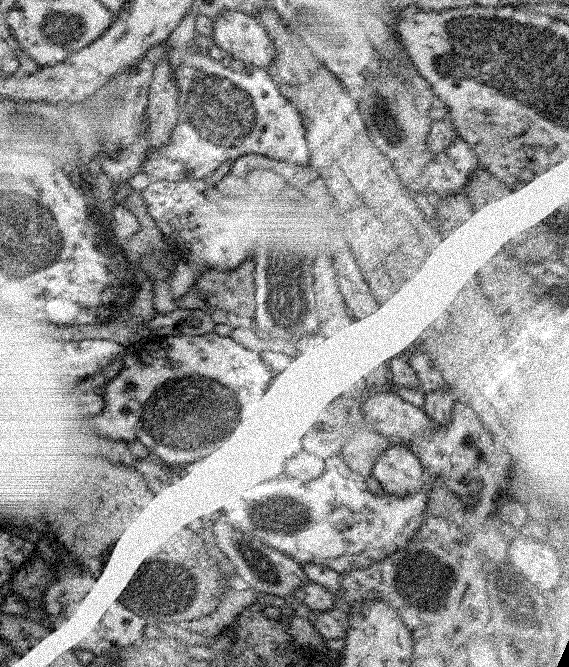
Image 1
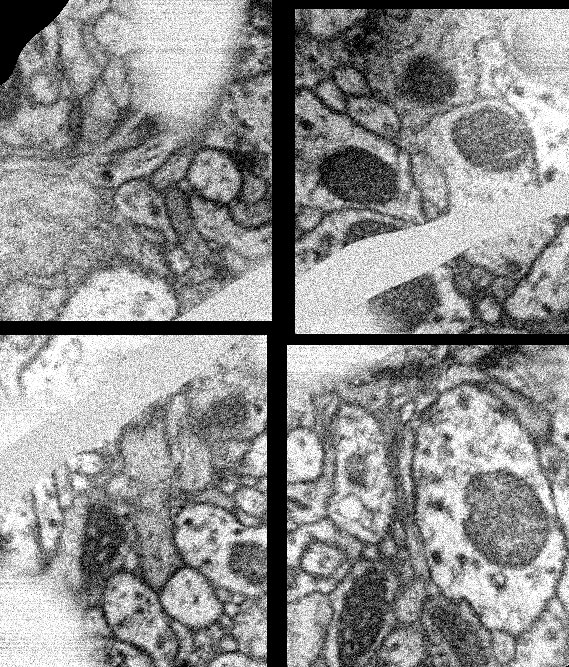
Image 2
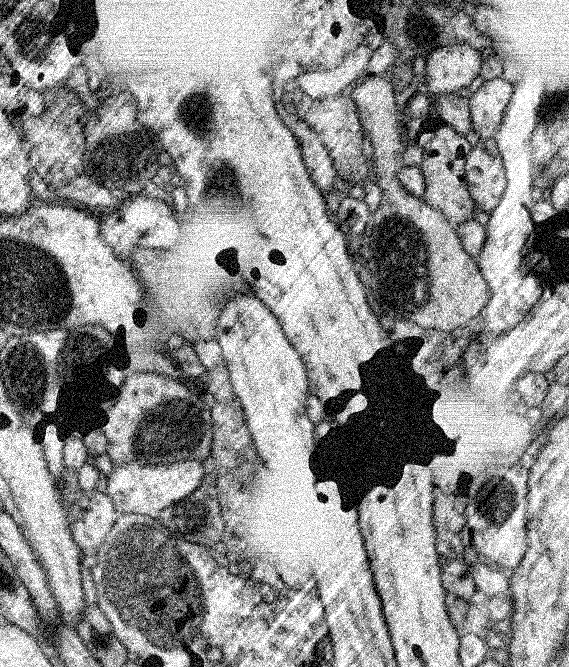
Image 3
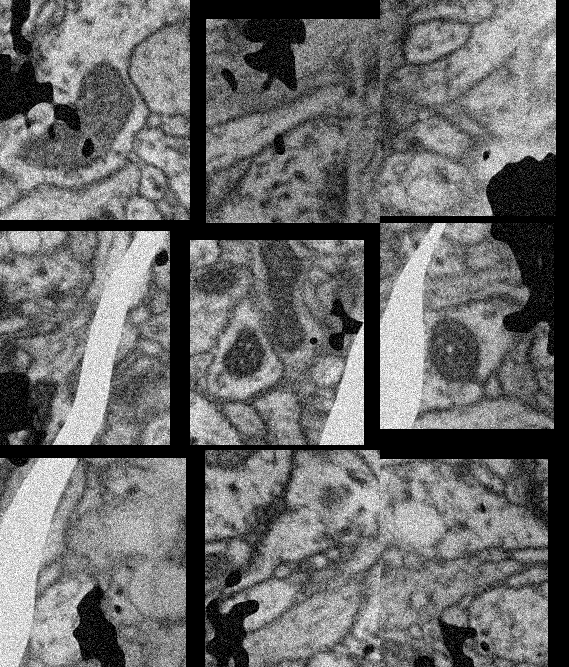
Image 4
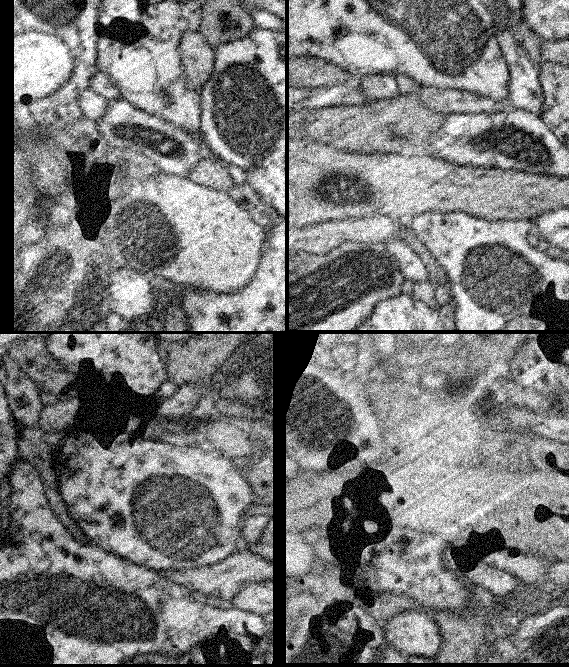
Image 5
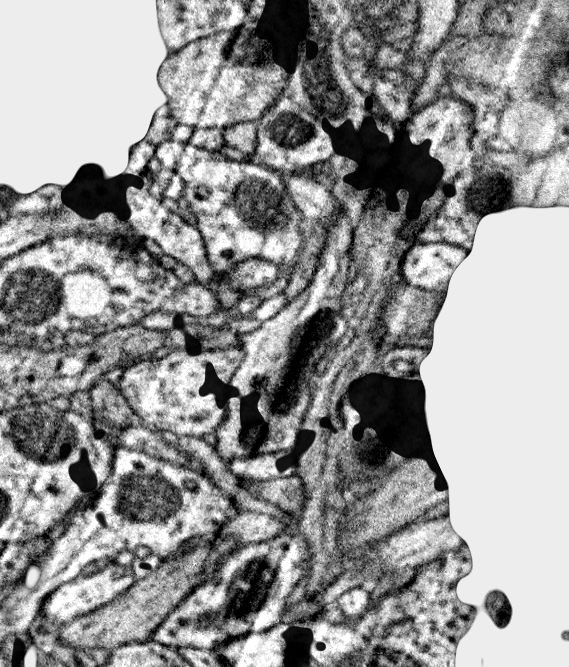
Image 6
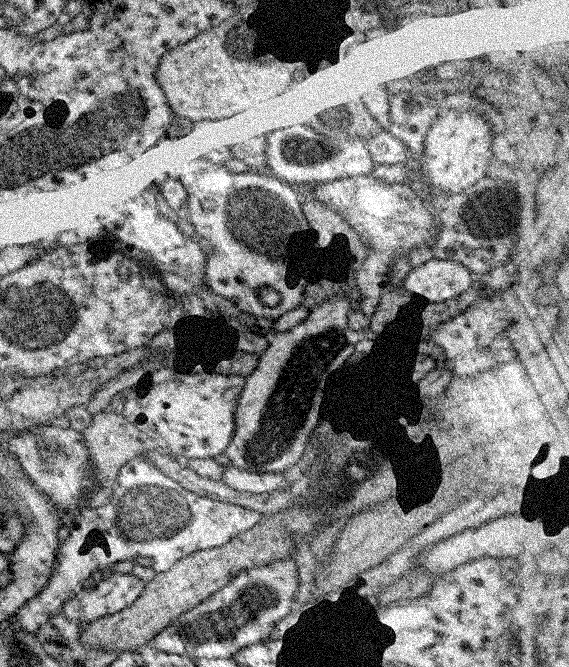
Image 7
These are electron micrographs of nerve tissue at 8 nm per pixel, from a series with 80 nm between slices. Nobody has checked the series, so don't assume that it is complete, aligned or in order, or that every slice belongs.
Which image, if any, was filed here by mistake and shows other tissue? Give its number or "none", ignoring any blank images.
3

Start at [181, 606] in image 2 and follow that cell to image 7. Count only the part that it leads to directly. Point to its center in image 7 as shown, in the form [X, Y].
[115, 593]

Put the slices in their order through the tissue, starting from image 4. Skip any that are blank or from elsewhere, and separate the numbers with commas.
4, 6, 7, 5, 1, 2

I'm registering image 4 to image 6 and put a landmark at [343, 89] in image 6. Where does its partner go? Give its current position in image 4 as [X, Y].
[308, 322]

